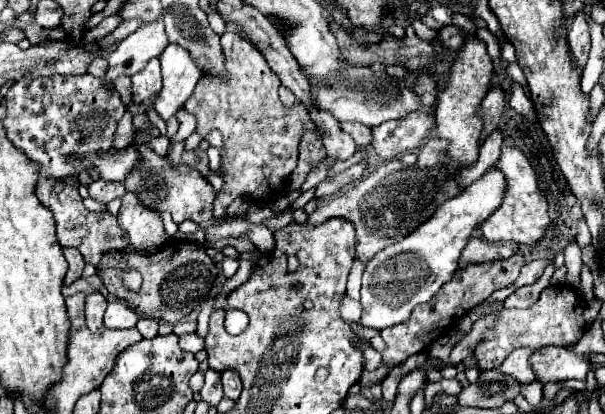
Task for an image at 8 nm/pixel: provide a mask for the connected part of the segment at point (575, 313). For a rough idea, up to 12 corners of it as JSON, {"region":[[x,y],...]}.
{"region":[[546,287],[528,309],[506,309],[474,349],[478,369],[518,347],[578,343],[582,295]]}

